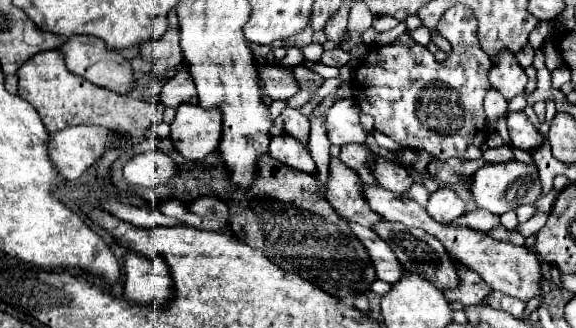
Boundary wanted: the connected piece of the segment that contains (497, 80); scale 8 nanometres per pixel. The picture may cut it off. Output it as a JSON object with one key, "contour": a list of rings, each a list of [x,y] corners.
{"contour":[[[499,54],[499,58],[495,58],[495,66],[491,68],[489,82],[505,96],[505,100],[511,100],[517,94],[523,94],[527,86],[527,74],[519,66],[515,54]]]}

